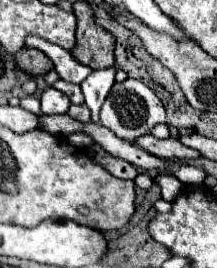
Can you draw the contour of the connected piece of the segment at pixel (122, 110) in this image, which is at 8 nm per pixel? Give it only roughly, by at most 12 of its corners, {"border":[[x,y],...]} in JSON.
{"border":[[116,82],[100,122],[132,142],[166,124],[160,98],[144,82]]}

